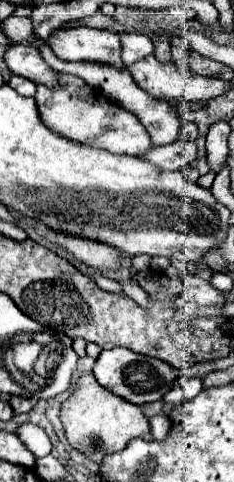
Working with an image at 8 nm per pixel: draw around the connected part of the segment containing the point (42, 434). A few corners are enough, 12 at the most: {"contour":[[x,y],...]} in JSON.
{"contour":[[34,423],[18,437],[34,457],[52,451],[46,431]]}

